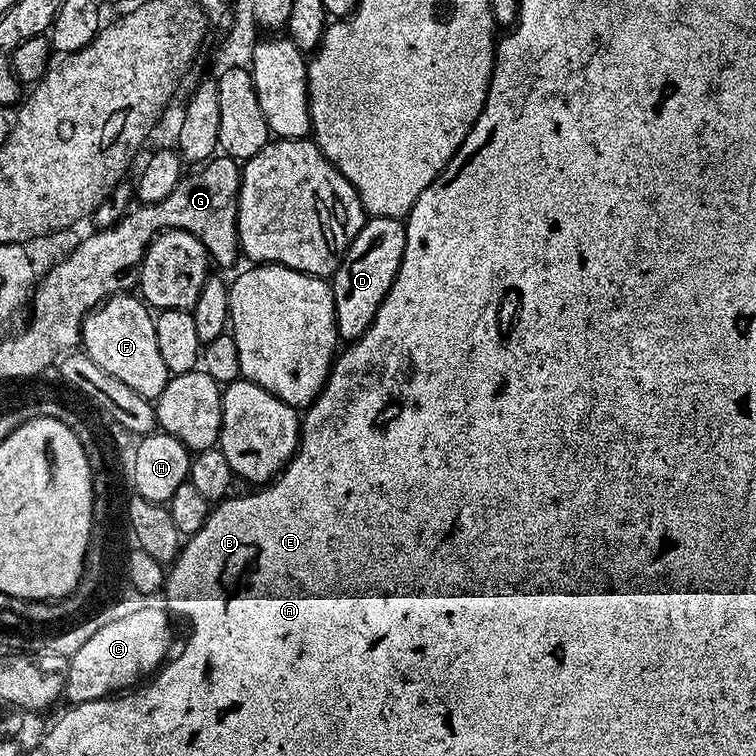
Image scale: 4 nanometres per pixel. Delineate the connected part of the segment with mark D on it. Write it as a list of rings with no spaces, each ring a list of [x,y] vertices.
[[[372,216],[362,226],[330,277],[336,307],[336,330],[341,341],[360,339],[360,335],[374,322],[380,303],[397,280],[405,250],[406,227],[397,217]]]

